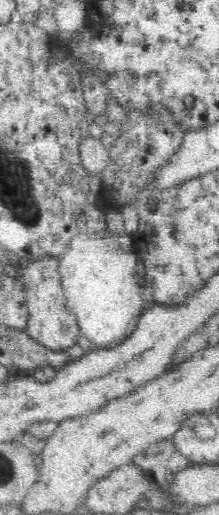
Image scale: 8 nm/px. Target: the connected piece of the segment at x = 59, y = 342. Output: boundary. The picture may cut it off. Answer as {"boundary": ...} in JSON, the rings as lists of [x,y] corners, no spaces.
{"boundary":[[[55,257],[21,264],[18,274],[25,284],[25,301],[28,309],[26,333],[51,351],[77,353],[81,336],[75,315],[66,306],[62,285],[58,275],[58,261]]]}

